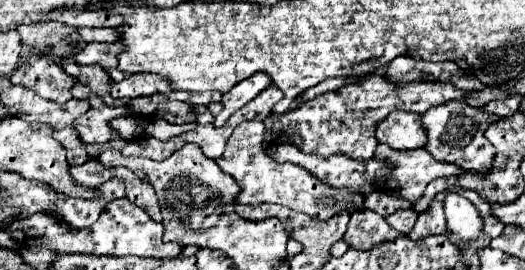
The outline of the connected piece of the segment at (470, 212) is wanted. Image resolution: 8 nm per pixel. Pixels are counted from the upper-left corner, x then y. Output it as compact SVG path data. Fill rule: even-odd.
M448 194L444 204L446 204L444 210L446 210L450 234L454 234L458 238L466 238L466 240L472 240L480 234L482 220L480 220L478 210L474 208L472 202L468 202L460 194Z

